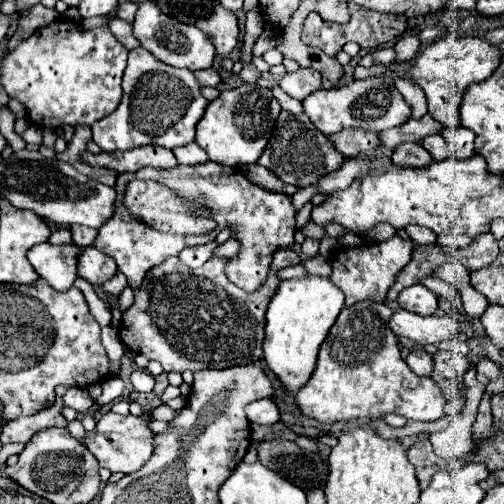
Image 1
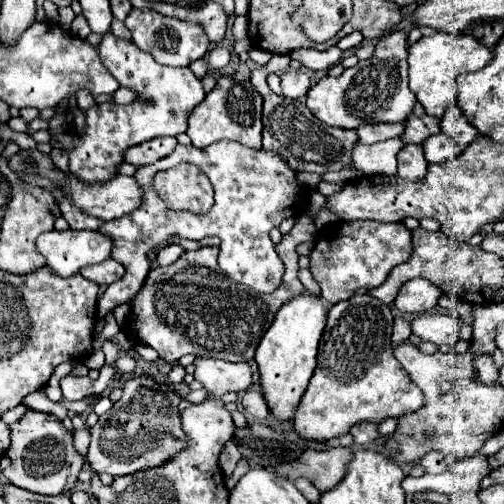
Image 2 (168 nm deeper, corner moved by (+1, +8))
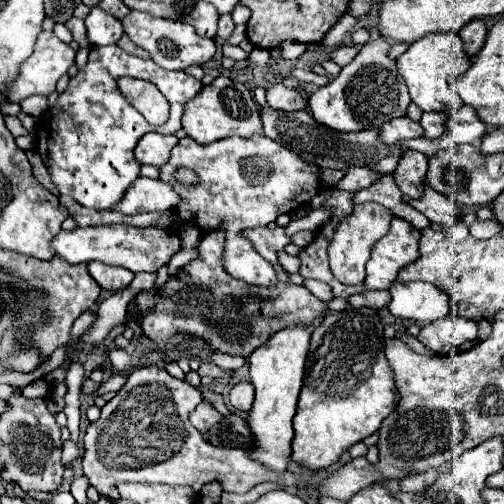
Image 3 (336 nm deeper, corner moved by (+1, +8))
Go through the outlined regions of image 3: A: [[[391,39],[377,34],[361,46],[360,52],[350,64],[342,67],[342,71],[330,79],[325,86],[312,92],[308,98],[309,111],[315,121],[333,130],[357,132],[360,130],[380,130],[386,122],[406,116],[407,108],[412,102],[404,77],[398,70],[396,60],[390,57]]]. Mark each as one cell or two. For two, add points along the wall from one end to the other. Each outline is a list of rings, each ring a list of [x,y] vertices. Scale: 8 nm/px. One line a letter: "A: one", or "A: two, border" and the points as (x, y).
A: one

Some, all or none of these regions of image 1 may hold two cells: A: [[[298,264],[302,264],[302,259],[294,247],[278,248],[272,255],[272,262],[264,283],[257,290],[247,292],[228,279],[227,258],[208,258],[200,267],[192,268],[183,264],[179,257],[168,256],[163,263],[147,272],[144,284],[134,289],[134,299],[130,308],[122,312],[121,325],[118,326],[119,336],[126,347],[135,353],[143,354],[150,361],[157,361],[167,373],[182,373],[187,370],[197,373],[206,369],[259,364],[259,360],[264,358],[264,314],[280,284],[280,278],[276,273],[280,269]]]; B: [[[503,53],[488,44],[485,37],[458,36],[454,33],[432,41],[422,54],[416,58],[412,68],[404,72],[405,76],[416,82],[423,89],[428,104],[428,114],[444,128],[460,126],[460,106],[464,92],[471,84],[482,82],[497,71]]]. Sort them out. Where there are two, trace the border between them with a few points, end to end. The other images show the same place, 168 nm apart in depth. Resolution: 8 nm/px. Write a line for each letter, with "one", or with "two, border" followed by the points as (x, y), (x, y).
A: one
B: one

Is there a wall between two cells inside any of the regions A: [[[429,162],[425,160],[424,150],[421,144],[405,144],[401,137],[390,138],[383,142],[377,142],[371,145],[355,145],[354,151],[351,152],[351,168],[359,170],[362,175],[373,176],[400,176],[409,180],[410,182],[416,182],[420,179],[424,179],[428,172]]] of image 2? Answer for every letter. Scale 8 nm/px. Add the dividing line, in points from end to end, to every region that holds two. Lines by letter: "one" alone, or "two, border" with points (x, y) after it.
A: two, border (405, 144), (396, 155), (397, 174)

